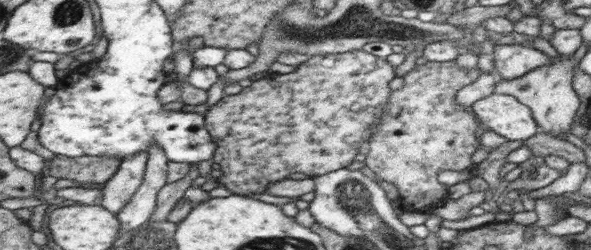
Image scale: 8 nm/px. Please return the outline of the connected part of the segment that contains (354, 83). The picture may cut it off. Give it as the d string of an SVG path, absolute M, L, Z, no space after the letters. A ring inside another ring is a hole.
M351 50L308 56L289 73L271 74L252 81L236 94L223 95L203 115L203 126L215 144L211 158L222 171L215 180L233 195L249 196L263 193L271 183L291 179L295 173L315 177L345 168L355 159L357 147L368 141L379 125L381 113L387 107L389 81L393 77L393 67L385 63L385 58L363 50Z

